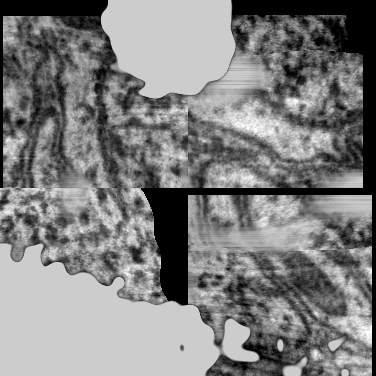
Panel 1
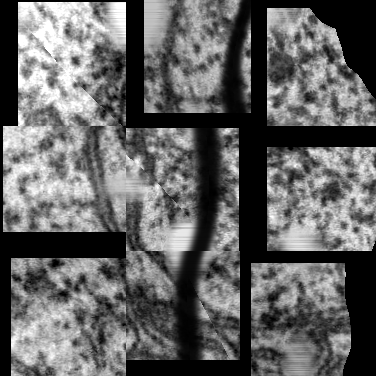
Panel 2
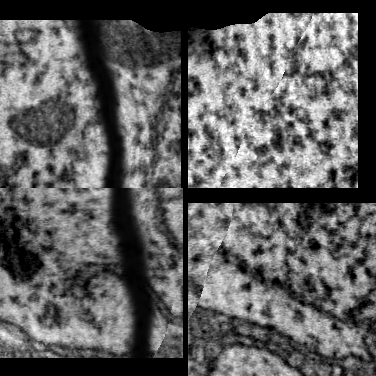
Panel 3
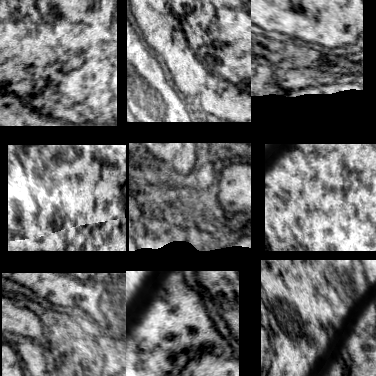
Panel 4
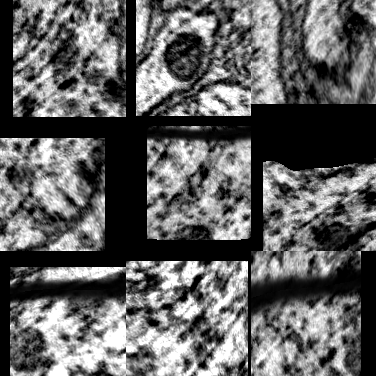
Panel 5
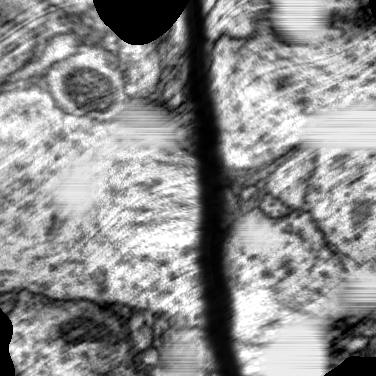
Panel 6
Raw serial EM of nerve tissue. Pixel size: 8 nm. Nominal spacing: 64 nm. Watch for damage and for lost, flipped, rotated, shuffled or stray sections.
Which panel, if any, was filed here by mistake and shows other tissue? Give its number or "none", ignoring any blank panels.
6

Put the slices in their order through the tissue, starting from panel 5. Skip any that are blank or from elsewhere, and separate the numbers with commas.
5, 2, 4, 1, 3

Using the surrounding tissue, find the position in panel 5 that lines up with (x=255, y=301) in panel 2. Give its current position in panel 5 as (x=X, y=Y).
(x=105, y=33)

